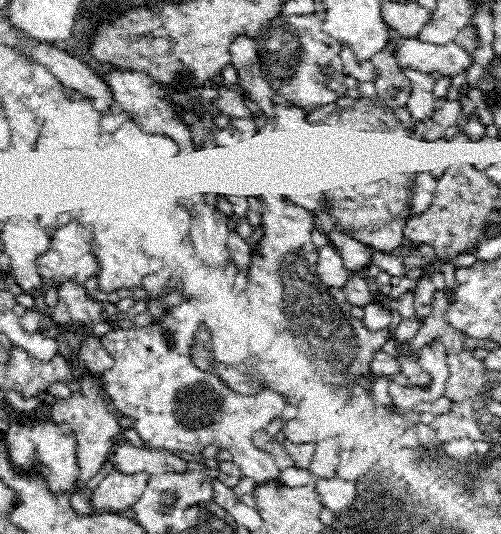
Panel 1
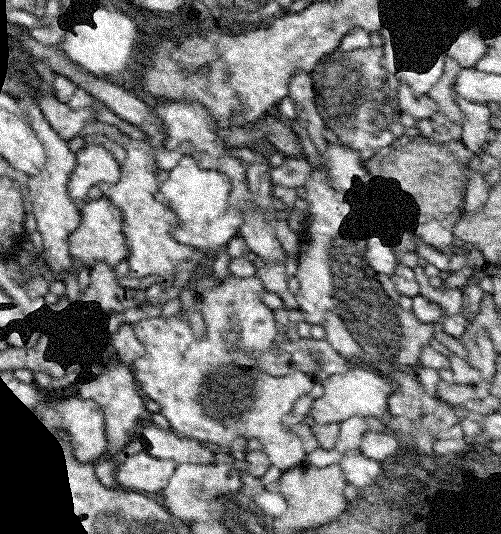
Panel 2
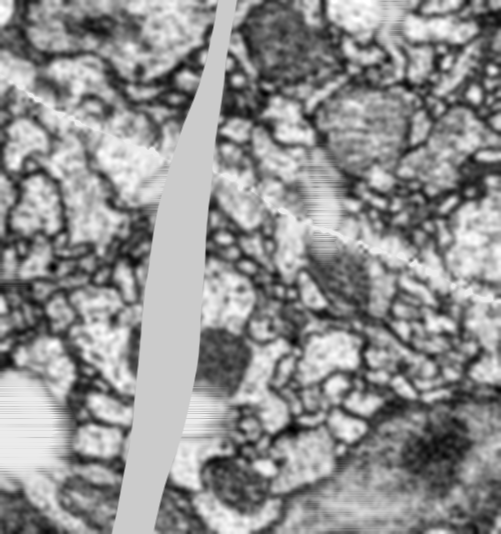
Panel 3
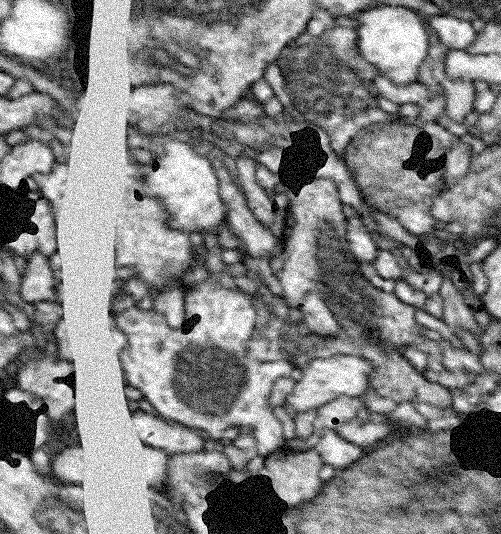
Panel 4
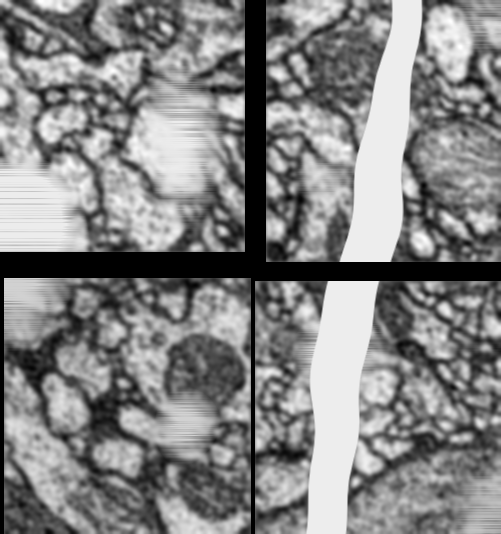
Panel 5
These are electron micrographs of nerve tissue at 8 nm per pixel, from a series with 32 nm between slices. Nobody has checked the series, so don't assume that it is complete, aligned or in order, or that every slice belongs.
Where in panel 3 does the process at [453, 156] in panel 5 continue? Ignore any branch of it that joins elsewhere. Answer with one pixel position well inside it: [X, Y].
[367, 134]

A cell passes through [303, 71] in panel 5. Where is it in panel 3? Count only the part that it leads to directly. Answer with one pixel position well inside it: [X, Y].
[235, 44]

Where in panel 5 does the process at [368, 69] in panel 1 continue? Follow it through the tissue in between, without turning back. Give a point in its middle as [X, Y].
[473, 93]

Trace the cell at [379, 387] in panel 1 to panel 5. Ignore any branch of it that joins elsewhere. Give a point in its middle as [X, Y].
[443, 371]

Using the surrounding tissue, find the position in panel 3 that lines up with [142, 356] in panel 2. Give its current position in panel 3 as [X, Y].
[73, 322]

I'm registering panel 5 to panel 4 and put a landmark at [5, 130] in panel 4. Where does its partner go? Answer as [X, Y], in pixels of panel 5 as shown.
[41, 87]

